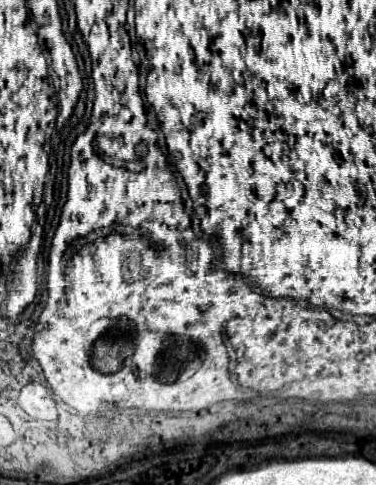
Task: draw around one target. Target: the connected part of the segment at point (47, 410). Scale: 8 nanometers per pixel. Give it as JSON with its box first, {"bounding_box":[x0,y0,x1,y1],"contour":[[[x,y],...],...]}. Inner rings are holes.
{"bounding_box":[18,382,58,420],"contour":[[[38,382],[24,386],[18,402],[20,402],[22,410],[36,420],[56,420],[58,418],[56,402],[54,402],[52,394],[48,392],[46,386],[42,386]]]}

